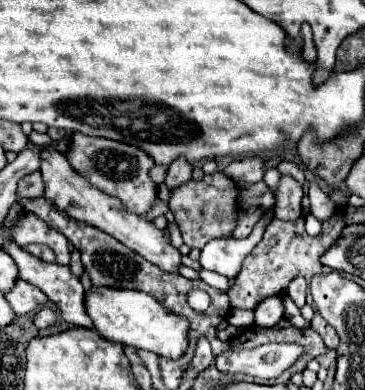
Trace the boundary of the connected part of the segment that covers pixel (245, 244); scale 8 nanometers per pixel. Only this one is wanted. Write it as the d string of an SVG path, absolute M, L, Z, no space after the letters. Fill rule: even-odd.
M274 208L258 220L258 224L254 226L254 230L248 238L242 238L242 240L214 238L214 240L210 240L200 252L202 268L214 270L232 280L238 274L238 268L242 266L244 256L252 252L252 248L258 244L258 240L262 240L262 234L272 218L274 218Z

